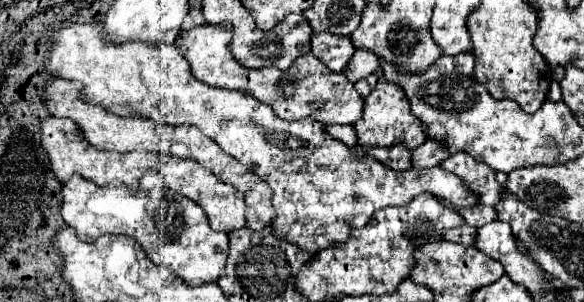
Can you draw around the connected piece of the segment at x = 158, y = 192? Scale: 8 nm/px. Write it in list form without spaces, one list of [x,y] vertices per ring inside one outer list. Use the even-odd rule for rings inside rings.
[[[156,170],[140,178],[138,190],[110,184],[96,186],[80,176],[72,176],[62,188],[62,218],[76,228],[82,242],[94,242],[102,234],[124,234],[134,238],[158,266],[170,268],[188,286],[216,282],[224,270],[228,236],[210,228],[204,210],[192,200],[170,190]]]

